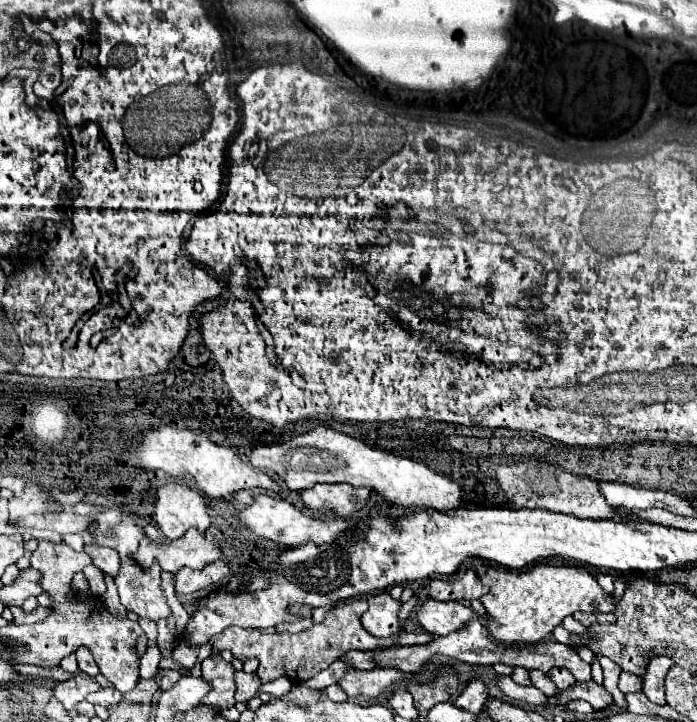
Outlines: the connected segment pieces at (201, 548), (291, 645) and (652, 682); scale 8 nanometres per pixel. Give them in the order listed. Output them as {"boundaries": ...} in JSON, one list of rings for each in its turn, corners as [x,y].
{"boundaries":[[[[191,528],[185,536],[161,546],[157,546],[153,540],[141,540],[139,550],[133,554],[133,558],[147,570],[153,562],[153,558],[159,562],[161,570],[177,572],[181,566],[187,568],[203,568],[209,562],[215,562],[223,556],[223,550],[205,538],[203,532],[197,528]]],[[[351,598],[343,600],[339,606],[331,608],[323,622],[309,626],[307,630],[299,634],[265,634],[261,630],[251,630],[251,628],[239,628],[231,626],[225,628],[215,640],[209,640],[213,646],[213,654],[219,654],[223,650],[231,650],[235,658],[247,660],[247,658],[257,658],[259,668],[257,676],[261,682],[271,682],[279,676],[285,676],[293,682],[303,682],[315,676],[319,670],[327,668],[331,660],[351,652],[351,650],[379,650],[379,648],[391,648],[391,646],[411,646],[411,644],[423,644],[425,632],[423,634],[411,634],[411,632],[399,632],[391,638],[375,638],[371,636],[365,628],[361,628],[361,612],[367,610],[367,600],[365,598]]],[[[655,656],[649,666],[647,666],[647,674],[645,674],[645,692],[649,696],[651,702],[655,704],[665,704],[665,676],[669,672],[669,668],[673,666],[673,660],[667,656]]]]}

